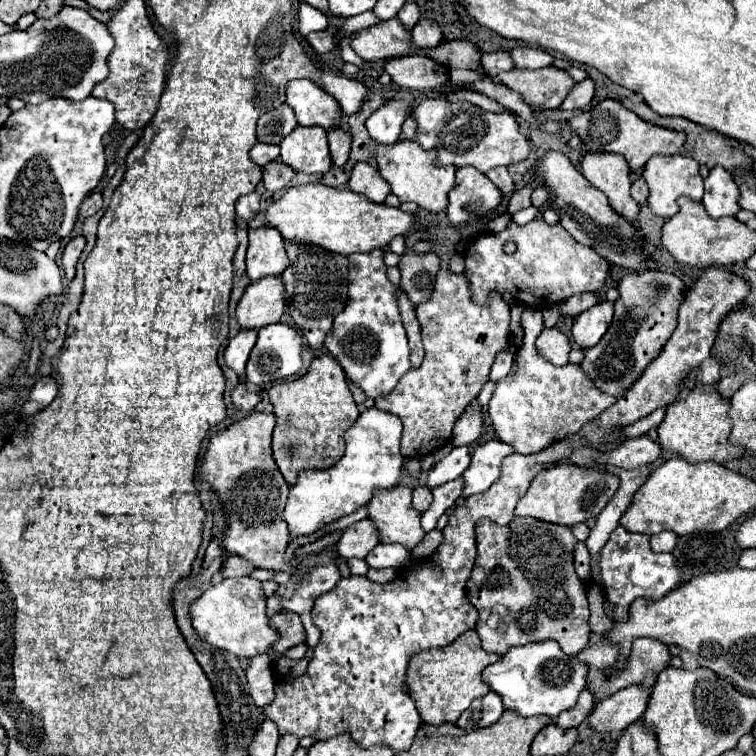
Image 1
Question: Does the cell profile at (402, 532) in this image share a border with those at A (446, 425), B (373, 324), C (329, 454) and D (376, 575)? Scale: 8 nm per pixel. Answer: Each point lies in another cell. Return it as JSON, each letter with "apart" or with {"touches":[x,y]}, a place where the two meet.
{"A":"apart","B":"apart","C":"apart","D":"apart"}

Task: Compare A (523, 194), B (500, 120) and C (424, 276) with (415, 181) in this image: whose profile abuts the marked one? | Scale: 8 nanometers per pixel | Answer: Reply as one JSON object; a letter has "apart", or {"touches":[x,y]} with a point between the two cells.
{"A":"apart","B":{"touches":[435,157]},"C":"apart"}

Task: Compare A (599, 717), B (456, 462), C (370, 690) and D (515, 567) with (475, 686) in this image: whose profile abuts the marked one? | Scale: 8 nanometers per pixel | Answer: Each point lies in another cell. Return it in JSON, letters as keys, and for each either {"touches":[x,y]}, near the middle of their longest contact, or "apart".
{"A":"apart","B":"apart","C":{"touches":[408,664]},"D":{"touches":[481,645]}}

